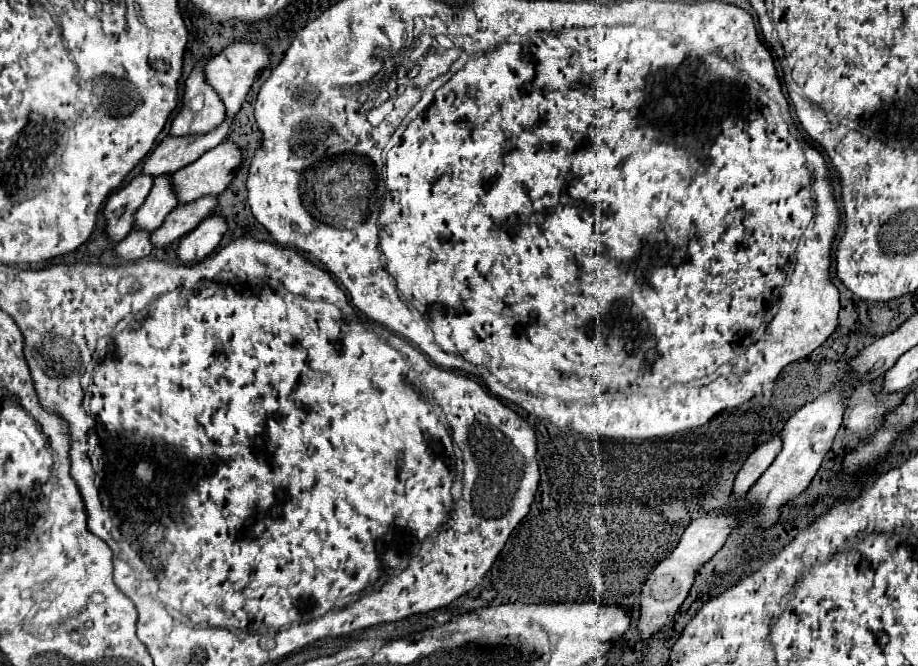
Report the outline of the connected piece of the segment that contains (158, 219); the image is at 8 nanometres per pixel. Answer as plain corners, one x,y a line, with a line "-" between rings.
163,173
155,177
153,189
145,201
145,205
139,209
135,219
135,229
147,229
155,231
163,225
167,213
171,213
179,205
179,199
175,195
171,175

